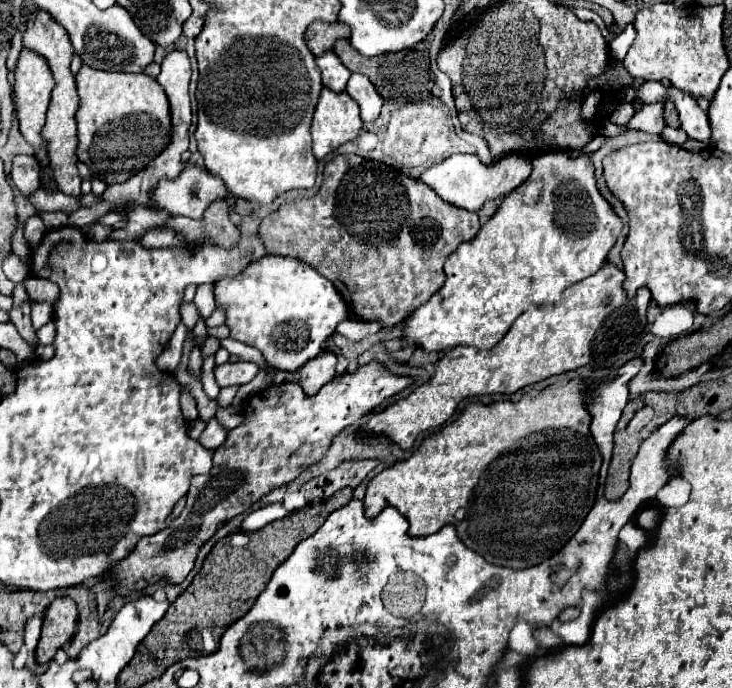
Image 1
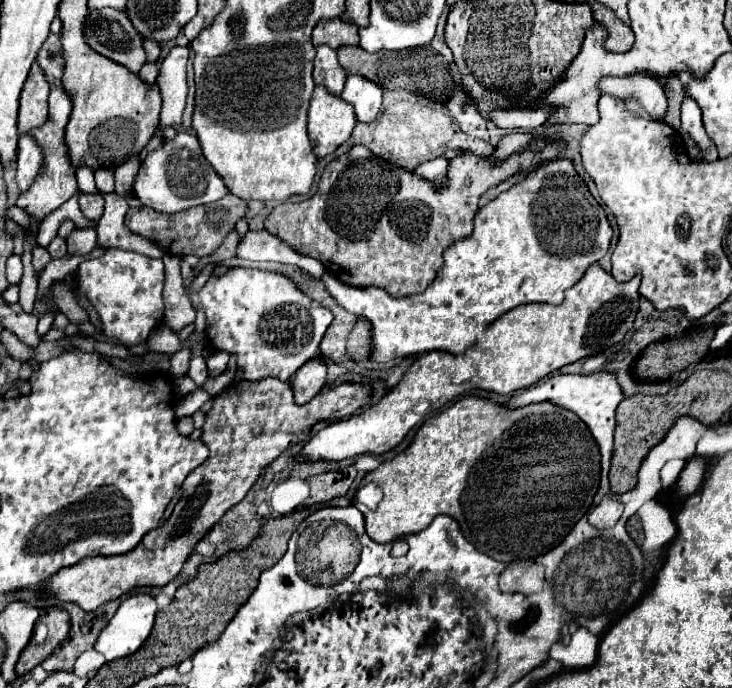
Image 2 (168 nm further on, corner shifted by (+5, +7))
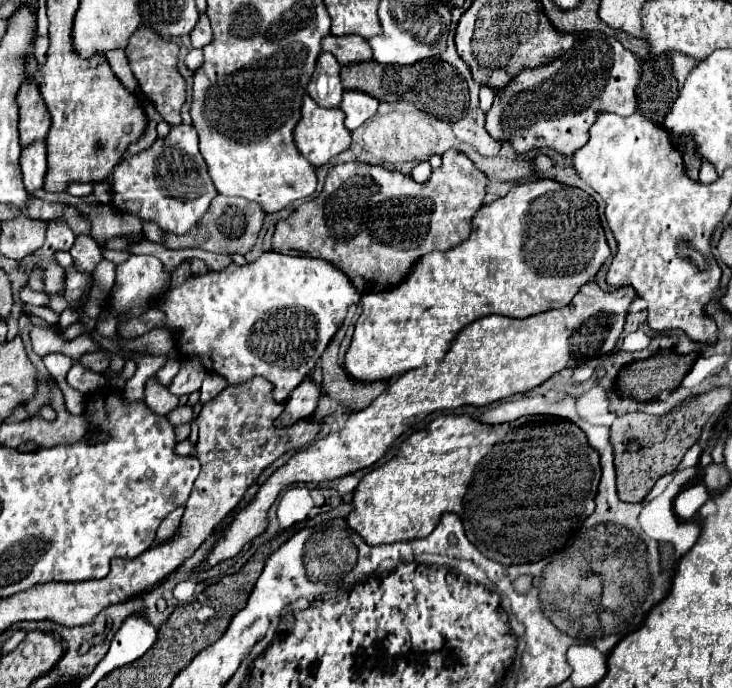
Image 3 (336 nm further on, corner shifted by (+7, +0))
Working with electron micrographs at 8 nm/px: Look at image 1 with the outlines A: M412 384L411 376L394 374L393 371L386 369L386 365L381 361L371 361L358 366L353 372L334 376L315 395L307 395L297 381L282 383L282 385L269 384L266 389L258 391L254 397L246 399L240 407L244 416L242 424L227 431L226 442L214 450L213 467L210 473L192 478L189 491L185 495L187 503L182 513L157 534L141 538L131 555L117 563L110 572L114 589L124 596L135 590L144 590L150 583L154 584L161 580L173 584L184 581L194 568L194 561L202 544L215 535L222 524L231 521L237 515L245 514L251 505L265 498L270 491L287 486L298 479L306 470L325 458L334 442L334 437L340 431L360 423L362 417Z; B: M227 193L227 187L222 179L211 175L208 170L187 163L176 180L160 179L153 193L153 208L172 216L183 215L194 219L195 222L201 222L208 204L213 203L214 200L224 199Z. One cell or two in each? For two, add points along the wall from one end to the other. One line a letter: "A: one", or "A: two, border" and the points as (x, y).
A: one
B: one

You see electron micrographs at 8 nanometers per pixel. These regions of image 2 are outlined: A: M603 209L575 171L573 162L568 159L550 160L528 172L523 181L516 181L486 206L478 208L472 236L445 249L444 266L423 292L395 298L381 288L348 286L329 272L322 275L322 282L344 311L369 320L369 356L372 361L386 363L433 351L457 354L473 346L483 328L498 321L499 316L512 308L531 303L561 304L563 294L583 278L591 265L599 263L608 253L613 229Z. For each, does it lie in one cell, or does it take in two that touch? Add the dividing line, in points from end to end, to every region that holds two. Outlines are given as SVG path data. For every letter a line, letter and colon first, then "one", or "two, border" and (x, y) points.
A: one

